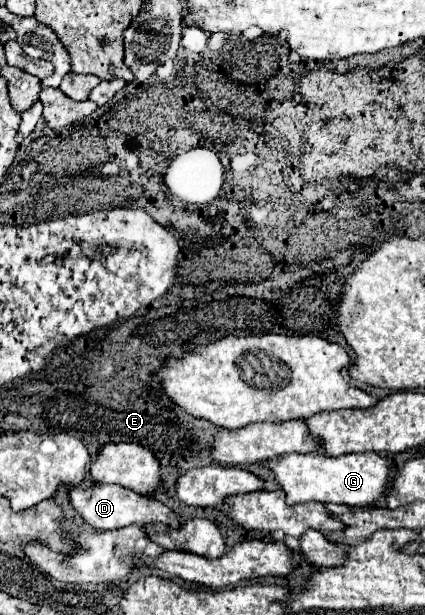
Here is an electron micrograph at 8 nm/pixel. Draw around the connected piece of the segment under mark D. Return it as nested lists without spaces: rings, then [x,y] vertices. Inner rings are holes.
[[[94,484],[94,486],[88,486],[84,490],[82,488],[72,488],[68,492],[68,498],[70,498],[72,508],[94,530],[116,530],[116,528],[130,526],[130,524],[144,526],[148,522],[162,522],[162,524],[168,524],[172,528],[180,526],[178,516],[168,506],[164,506],[162,502],[152,500],[152,498],[148,498],[144,494],[136,494],[136,492],[128,490],[128,488],[122,488],[118,484]]]

